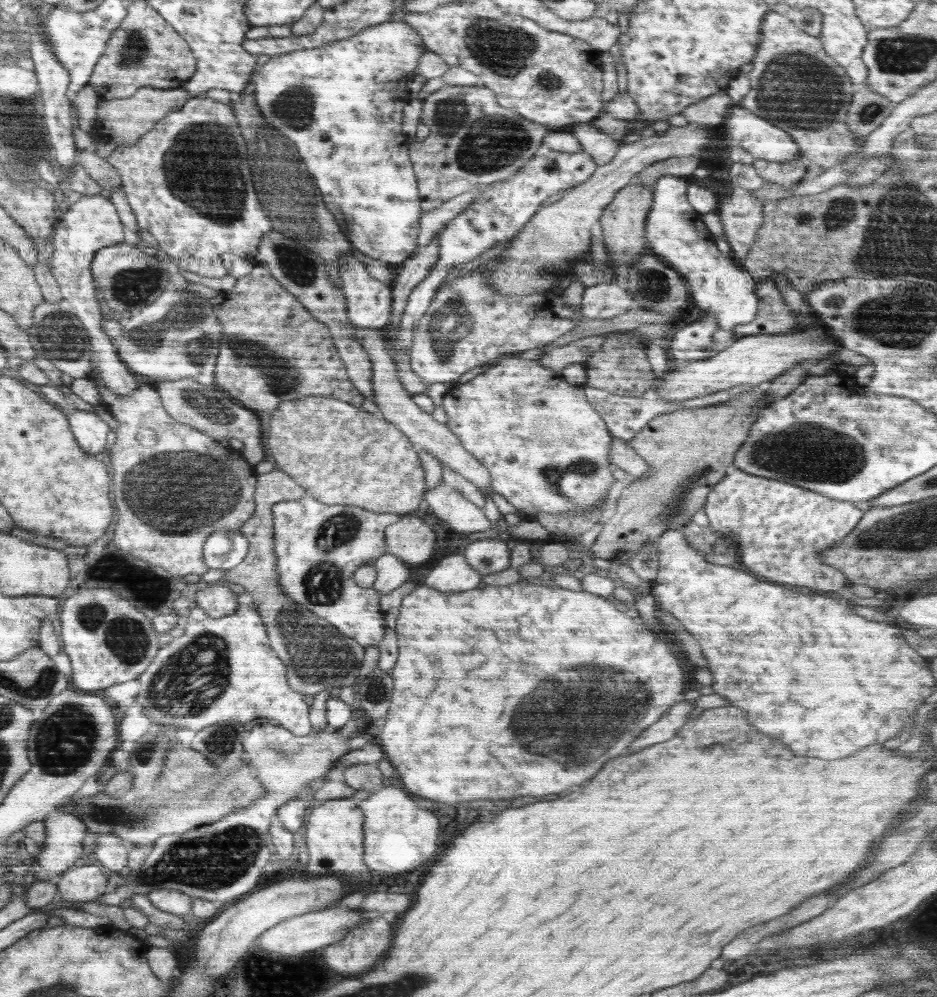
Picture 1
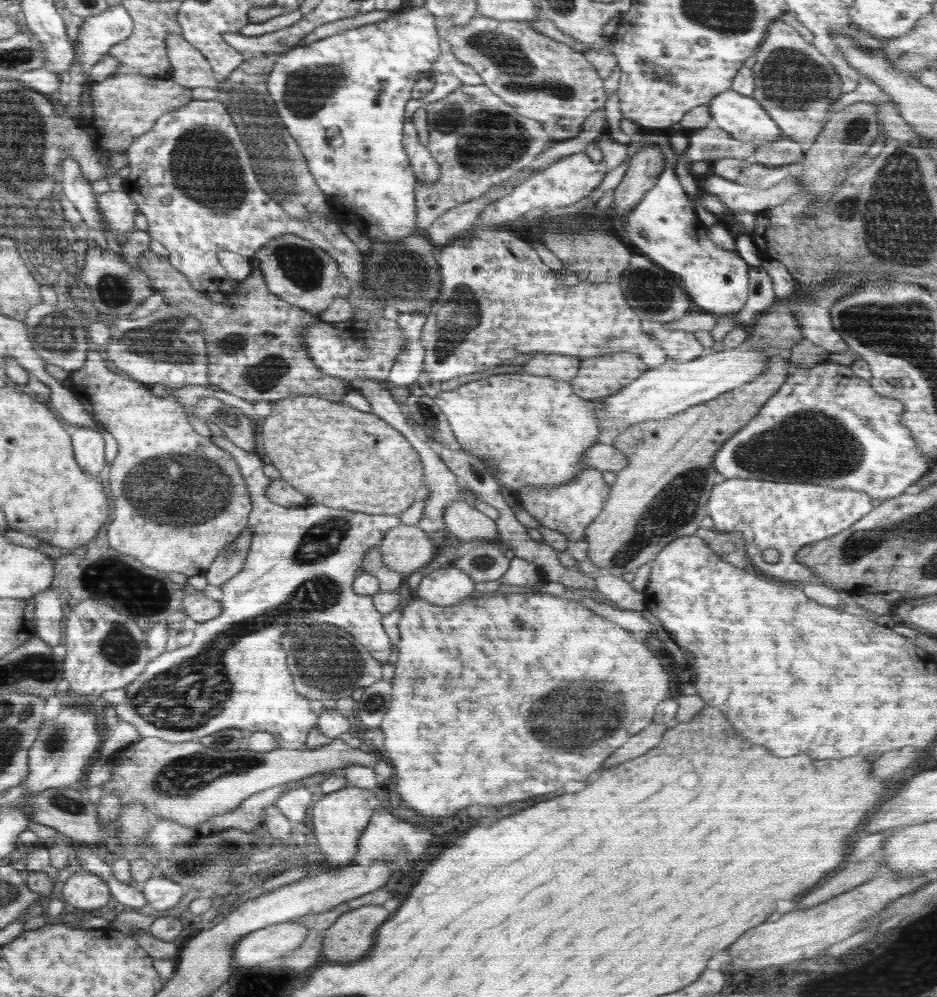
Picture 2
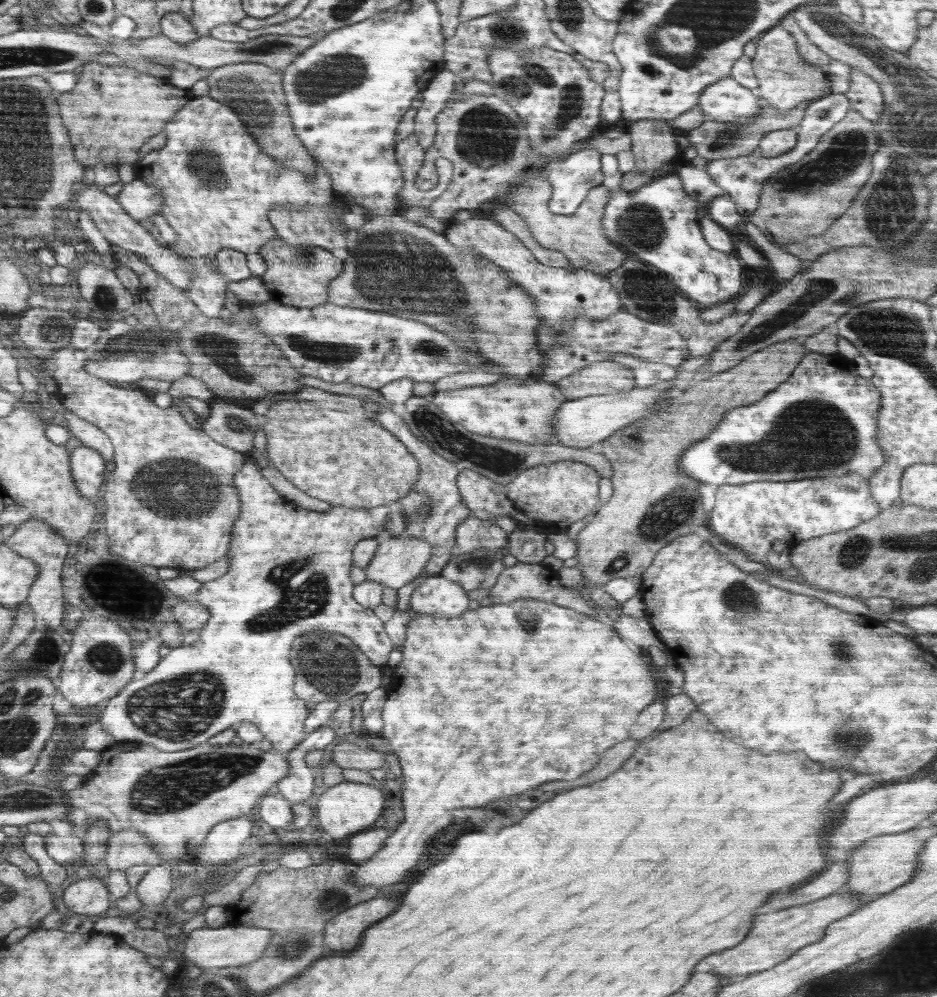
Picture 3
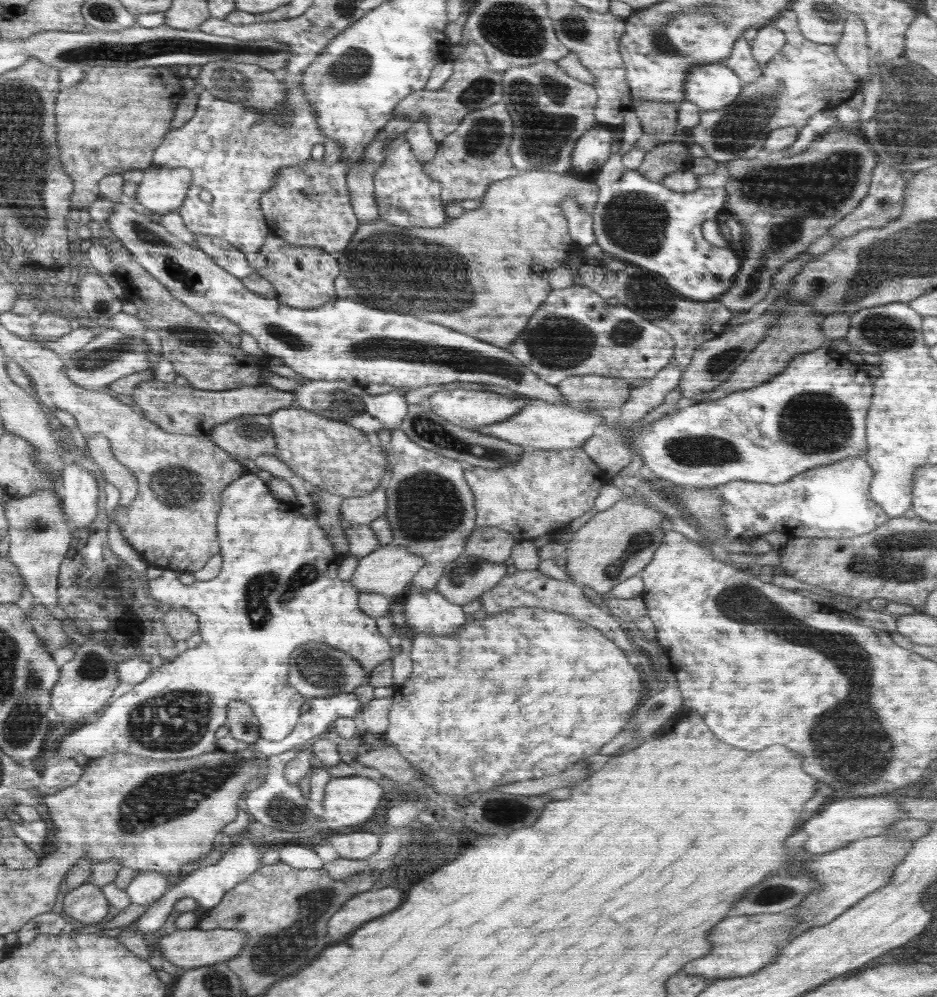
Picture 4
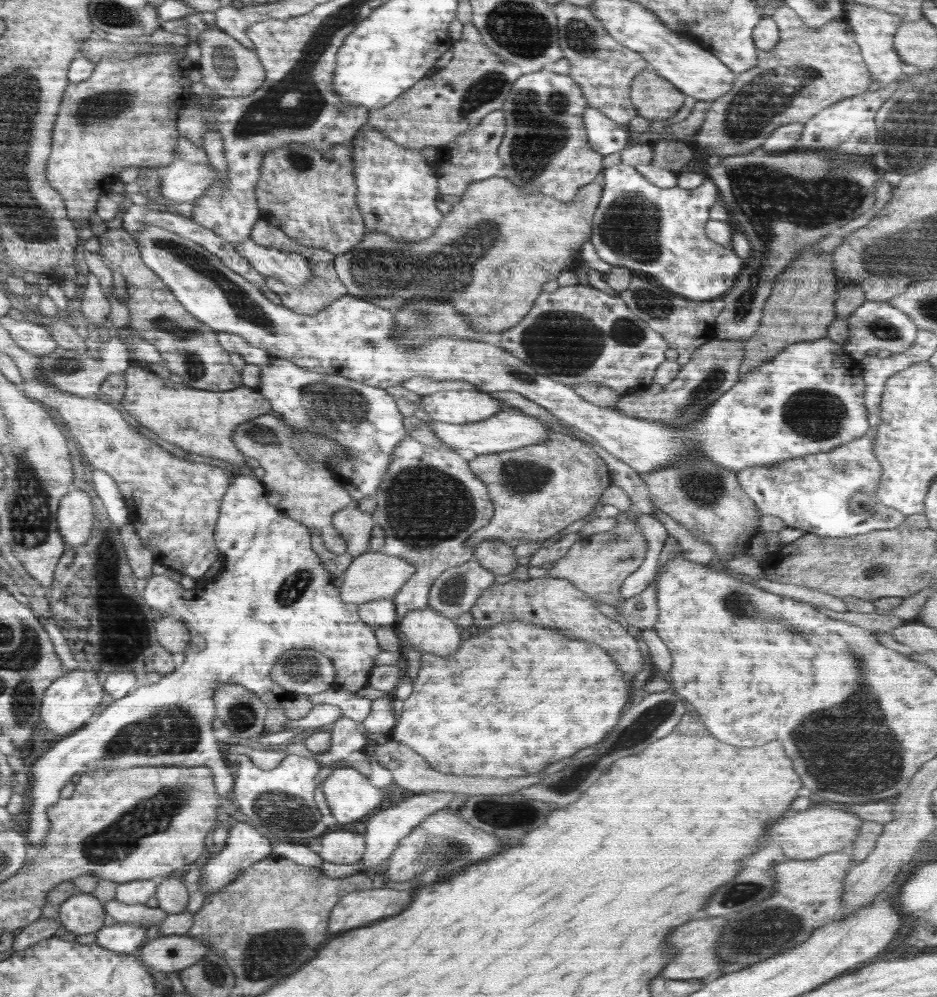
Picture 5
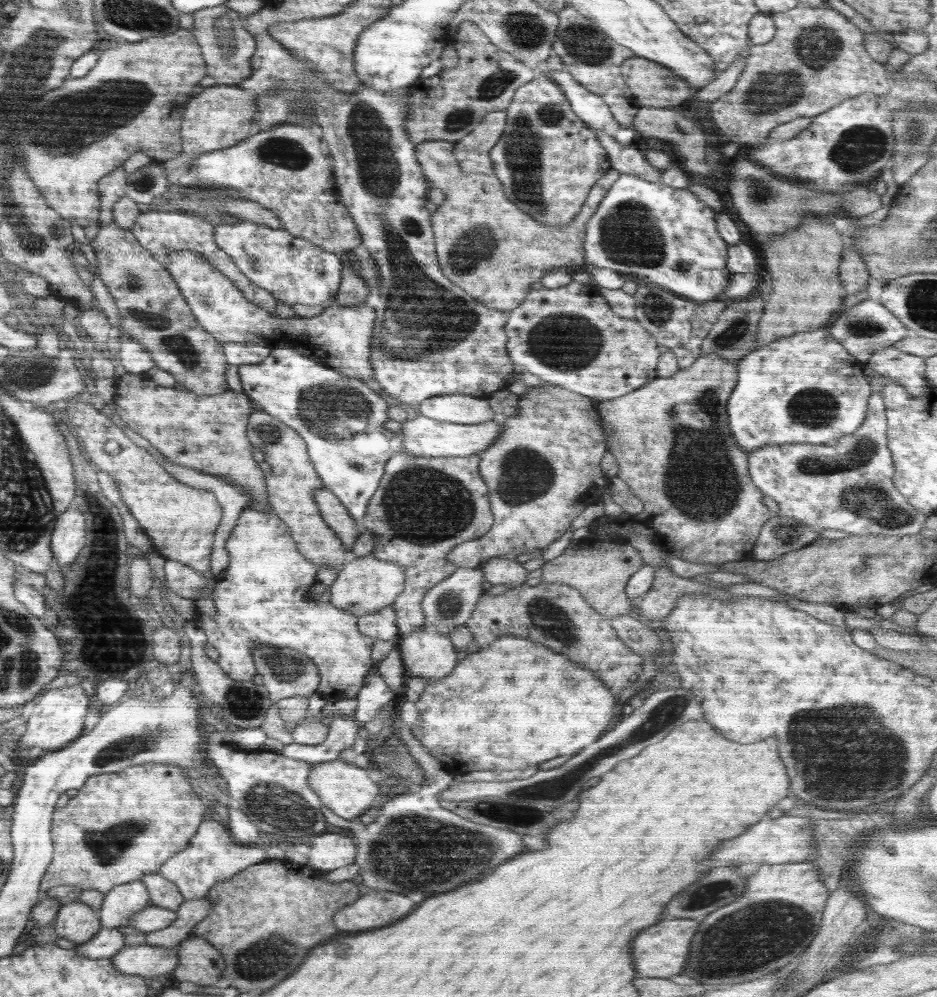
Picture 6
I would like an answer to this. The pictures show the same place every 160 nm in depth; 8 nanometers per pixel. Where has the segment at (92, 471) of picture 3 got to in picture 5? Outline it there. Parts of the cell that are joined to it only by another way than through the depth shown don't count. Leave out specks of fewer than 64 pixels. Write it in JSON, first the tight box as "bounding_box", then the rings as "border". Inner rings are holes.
{"bounding_box":[58,486,95,546],"border":[[[78,486],[73,487],[72,492],[63,496],[64,504],[60,504],[60,518],[58,518],[58,531],[62,533],[67,546],[82,546],[93,530],[95,520],[94,509],[92,509],[92,498]]]}

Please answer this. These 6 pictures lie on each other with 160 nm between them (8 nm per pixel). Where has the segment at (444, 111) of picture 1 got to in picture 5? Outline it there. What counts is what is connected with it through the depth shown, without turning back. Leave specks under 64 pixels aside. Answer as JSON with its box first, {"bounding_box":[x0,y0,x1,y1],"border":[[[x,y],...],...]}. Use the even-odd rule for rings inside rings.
{"bounding_box":[433,110,505,196],"border":[[[495,110],[487,114],[474,128],[459,134],[452,142],[436,147],[436,167],[433,172],[437,178],[438,191],[444,195],[462,196],[472,182],[501,175],[503,160],[497,156],[497,150],[505,130],[504,112]]]}

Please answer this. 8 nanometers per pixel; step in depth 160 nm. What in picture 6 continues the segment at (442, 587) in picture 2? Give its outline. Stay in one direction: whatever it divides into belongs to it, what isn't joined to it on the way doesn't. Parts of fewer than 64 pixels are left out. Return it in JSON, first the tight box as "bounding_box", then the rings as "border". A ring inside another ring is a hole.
{"bounding_box":[398,624,461,681],"border":[[[429,624],[399,637],[398,649],[406,678],[411,675],[425,681],[442,681],[461,656],[453,647],[451,637],[440,634]]]}

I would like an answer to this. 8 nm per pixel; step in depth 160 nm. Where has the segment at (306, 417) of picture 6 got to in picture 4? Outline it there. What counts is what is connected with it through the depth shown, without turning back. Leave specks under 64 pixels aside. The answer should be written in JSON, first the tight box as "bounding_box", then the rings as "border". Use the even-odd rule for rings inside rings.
{"bounding_box":[292,380,407,438],"border":[[[308,380],[297,384],[292,391],[295,396],[294,406],[314,412],[324,418],[336,419],[340,422],[359,428],[364,434],[375,438],[380,430],[399,428],[407,413],[407,402],[404,391],[390,391],[386,394],[370,395],[360,384],[349,381]]]}

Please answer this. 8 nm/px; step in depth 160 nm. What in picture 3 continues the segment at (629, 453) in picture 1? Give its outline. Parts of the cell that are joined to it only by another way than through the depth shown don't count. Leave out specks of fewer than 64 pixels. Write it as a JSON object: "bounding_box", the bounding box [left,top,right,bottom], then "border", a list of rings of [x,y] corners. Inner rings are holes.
{"bounding_box":[400,393,613,484],"border":[[[433,393],[426,396],[412,395],[400,412],[403,421],[408,425],[410,432],[424,441],[429,448],[444,459],[452,461],[459,470],[479,472],[482,476],[500,484],[508,484],[520,472],[533,466],[557,463],[567,460],[580,461],[589,464],[601,478],[610,478],[613,475],[611,462],[604,455],[588,449],[562,446],[557,442],[551,445],[527,445],[517,440],[501,439],[500,437],[480,436],[466,430],[461,424],[453,423],[446,418],[441,410],[432,402]]]}

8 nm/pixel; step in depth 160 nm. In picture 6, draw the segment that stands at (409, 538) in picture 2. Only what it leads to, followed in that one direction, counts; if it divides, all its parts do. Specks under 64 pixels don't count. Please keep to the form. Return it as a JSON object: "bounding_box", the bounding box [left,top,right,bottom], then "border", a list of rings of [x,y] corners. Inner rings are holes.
{"bounding_box":[328,555,405,617],"border":[[[371,555],[358,557],[342,565],[336,580],[328,587],[329,603],[357,617],[374,614],[381,608],[393,604],[396,597],[404,590],[405,580],[404,569],[395,562],[376,560]]]}

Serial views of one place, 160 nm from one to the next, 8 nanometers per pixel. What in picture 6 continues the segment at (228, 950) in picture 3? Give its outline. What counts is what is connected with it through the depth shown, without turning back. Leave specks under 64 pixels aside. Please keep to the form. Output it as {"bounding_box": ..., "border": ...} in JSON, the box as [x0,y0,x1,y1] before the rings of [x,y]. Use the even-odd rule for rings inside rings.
{"bounding_box":[110,946,179,980],"border":[[[127,946],[110,958],[123,974],[152,977],[159,980],[179,965],[177,947]]]}

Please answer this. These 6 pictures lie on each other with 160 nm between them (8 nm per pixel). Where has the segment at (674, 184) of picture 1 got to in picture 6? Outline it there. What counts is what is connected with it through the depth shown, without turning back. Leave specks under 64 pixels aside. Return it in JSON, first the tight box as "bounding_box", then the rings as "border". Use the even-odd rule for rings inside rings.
{"bounding_box":[584,174,758,302],"border":[[[621,174],[617,178],[616,183],[608,190],[608,193],[604,195],[604,199],[600,202],[598,209],[594,212],[594,215],[587,222],[586,240],[584,240],[584,270],[587,266],[597,266],[598,268],[609,268],[618,272],[618,274],[624,275],[626,278],[633,279],[638,285],[654,283],[657,286],[667,288],[672,291],[678,297],[686,296],[686,298],[692,298],[692,301],[704,302],[704,301],[732,301],[732,299],[744,299],[746,297],[753,296],[756,288],[758,288],[758,273],[757,271],[746,274],[733,274],[727,269],[727,244],[720,238],[718,231],[716,231],[716,222],[714,220],[714,212],[704,201],[701,201],[695,193],[690,192],[687,188],[671,188],[667,185],[659,182],[652,183],[643,180],[642,177],[637,175]]]}

